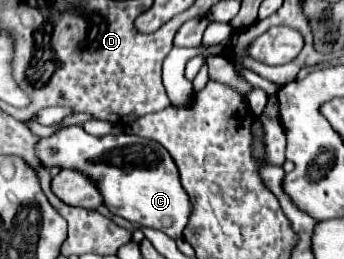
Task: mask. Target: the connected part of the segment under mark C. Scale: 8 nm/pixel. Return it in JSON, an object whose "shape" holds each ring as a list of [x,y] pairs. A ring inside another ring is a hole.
{"shape":[[[67,126],[67,128],[57,130],[49,138],[41,138],[35,144],[35,154],[45,168],[53,168],[53,166],[67,168],[67,170],[81,172],[89,180],[93,180],[93,184],[101,192],[103,204],[107,206],[107,210],[111,214],[121,216],[121,218],[125,218],[133,224],[157,228],[171,238],[181,238],[181,232],[183,232],[183,228],[187,224],[187,218],[189,218],[189,212],[191,212],[191,204],[189,204],[189,198],[187,198],[185,190],[181,188],[177,166],[173,164],[169,152],[165,152],[165,148],[161,148],[161,144],[157,144],[153,140],[145,140],[141,136],[133,136],[133,134],[117,134],[117,136],[95,138],[95,136],[87,134],[81,126]],[[49,148],[55,148],[57,152],[43,158],[43,152],[49,150]]]}

